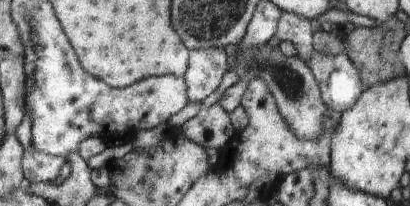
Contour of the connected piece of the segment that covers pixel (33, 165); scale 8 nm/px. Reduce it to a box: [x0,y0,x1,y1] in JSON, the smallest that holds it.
[23,139,66,183]

